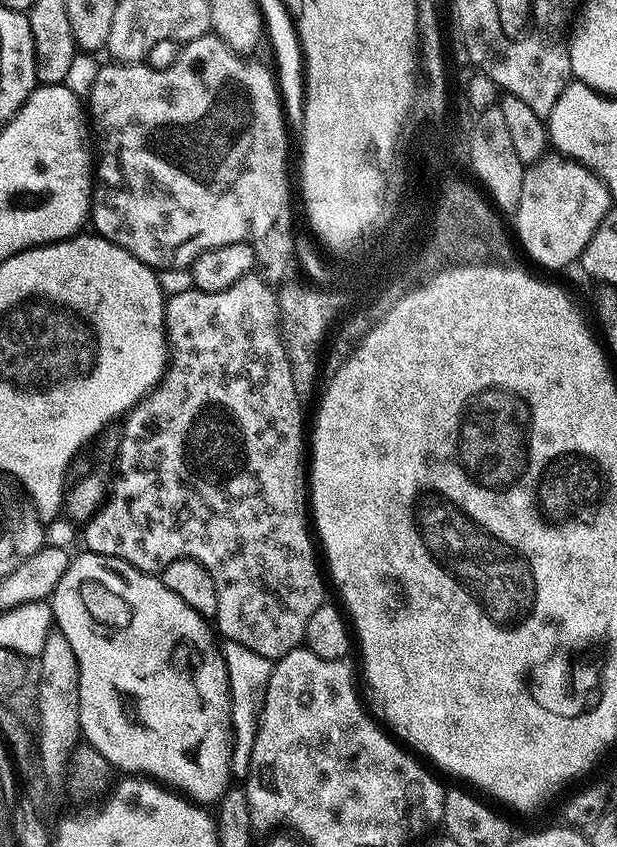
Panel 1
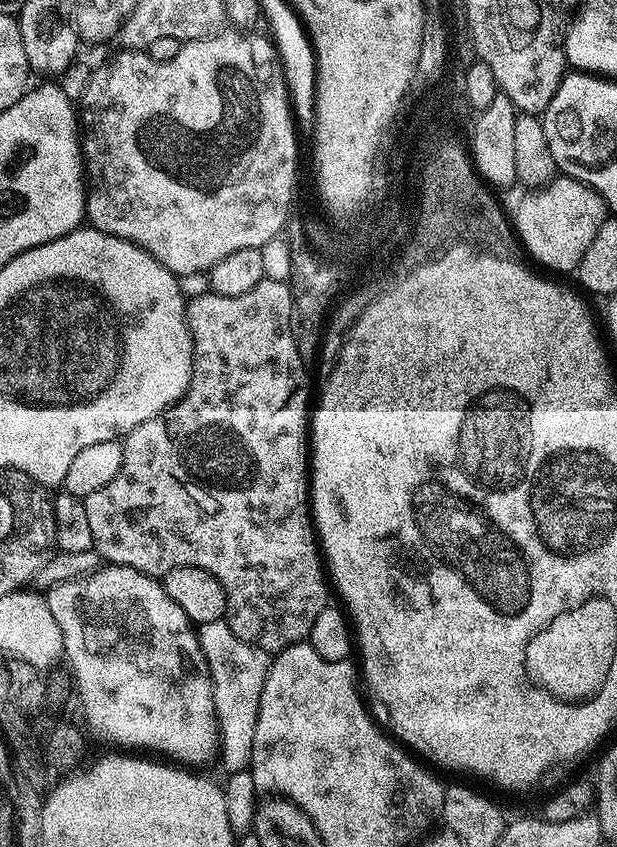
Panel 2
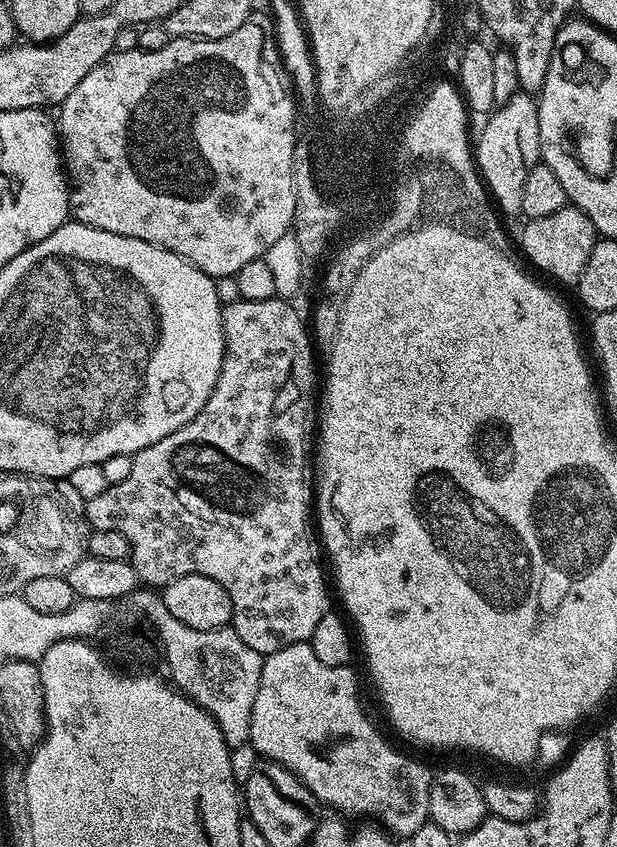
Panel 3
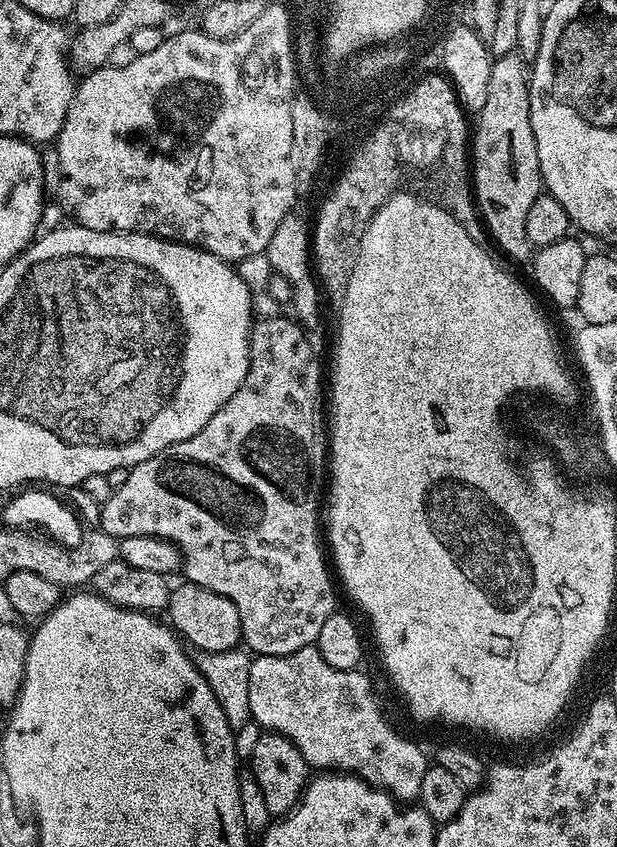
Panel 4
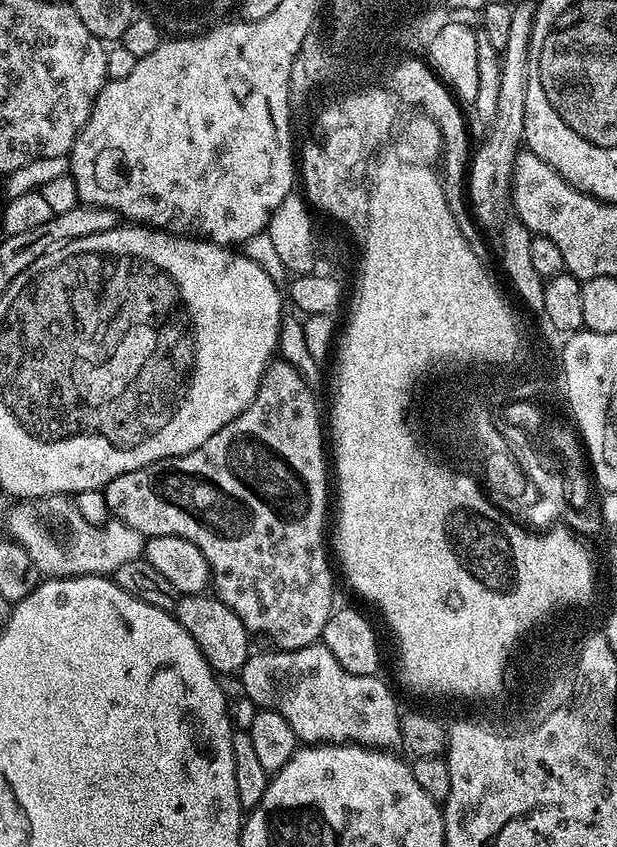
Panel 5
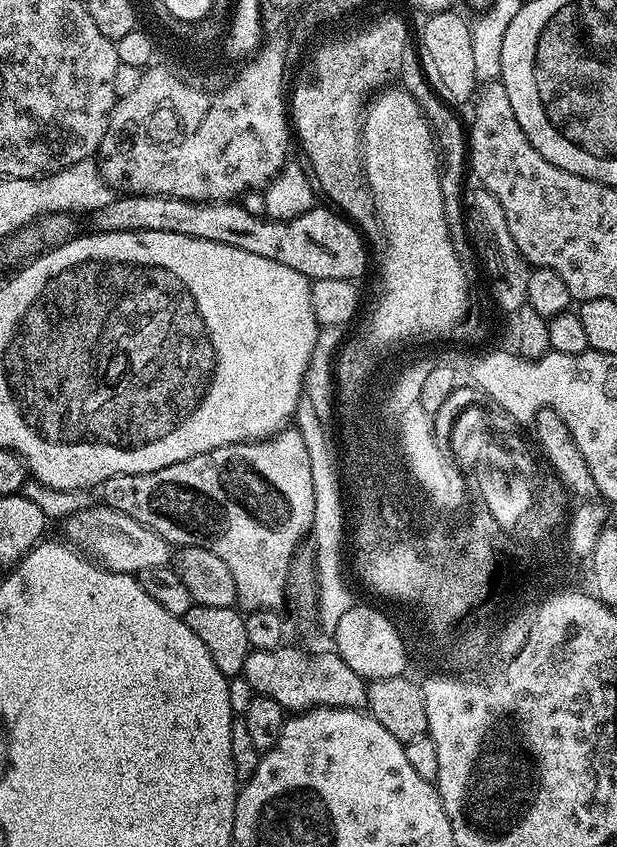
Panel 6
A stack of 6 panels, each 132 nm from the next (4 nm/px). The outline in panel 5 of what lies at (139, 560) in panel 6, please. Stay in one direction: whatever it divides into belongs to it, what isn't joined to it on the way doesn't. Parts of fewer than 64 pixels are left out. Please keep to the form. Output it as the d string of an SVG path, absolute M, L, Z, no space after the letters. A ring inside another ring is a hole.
M64 498L55 501L56 516L64 520L64 537L61 540L52 533L46 521L40 520L31 503L13 503L13 508L4 520L4 528L8 531L5 533L17 540L26 554L30 554L41 577L69 580L71 576L108 576L116 573L118 566L126 566L126 562L143 557L146 537L134 530L134 526L126 526L115 518L108 518L105 524L91 524L82 513L71 512L66 501Z

